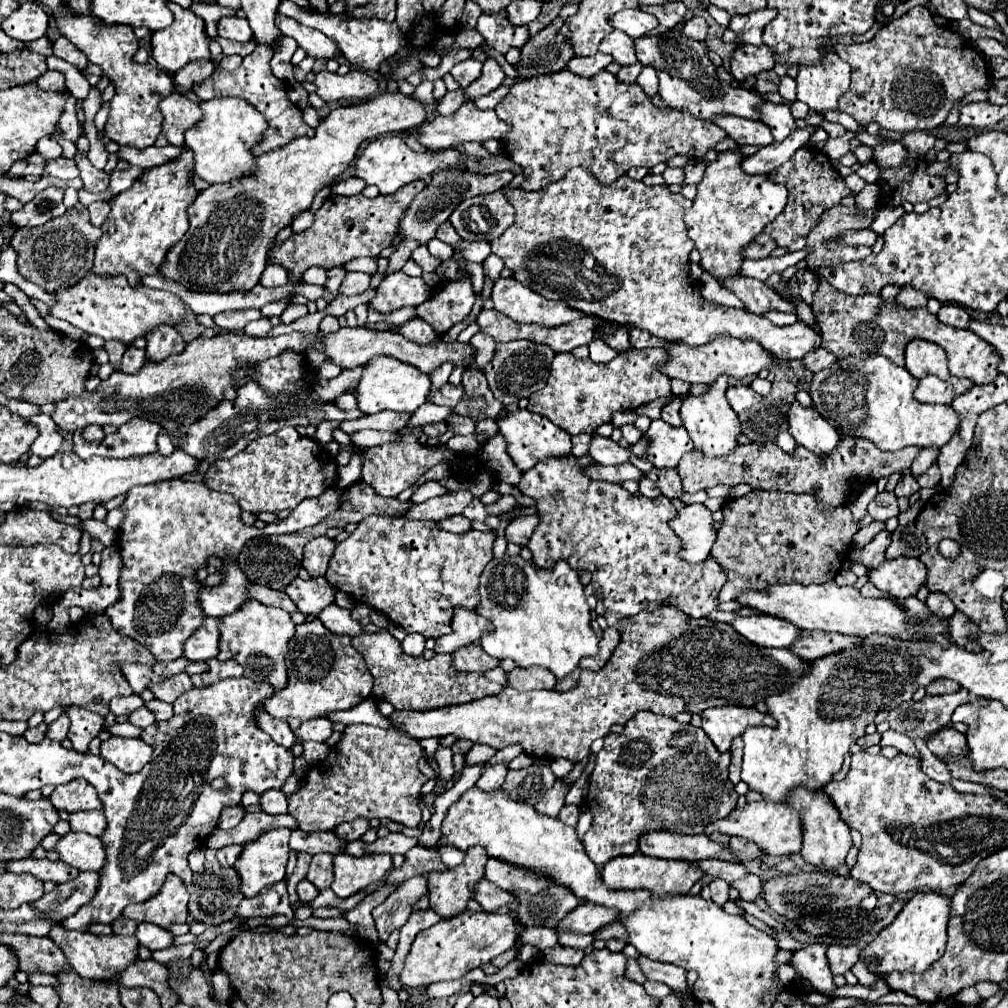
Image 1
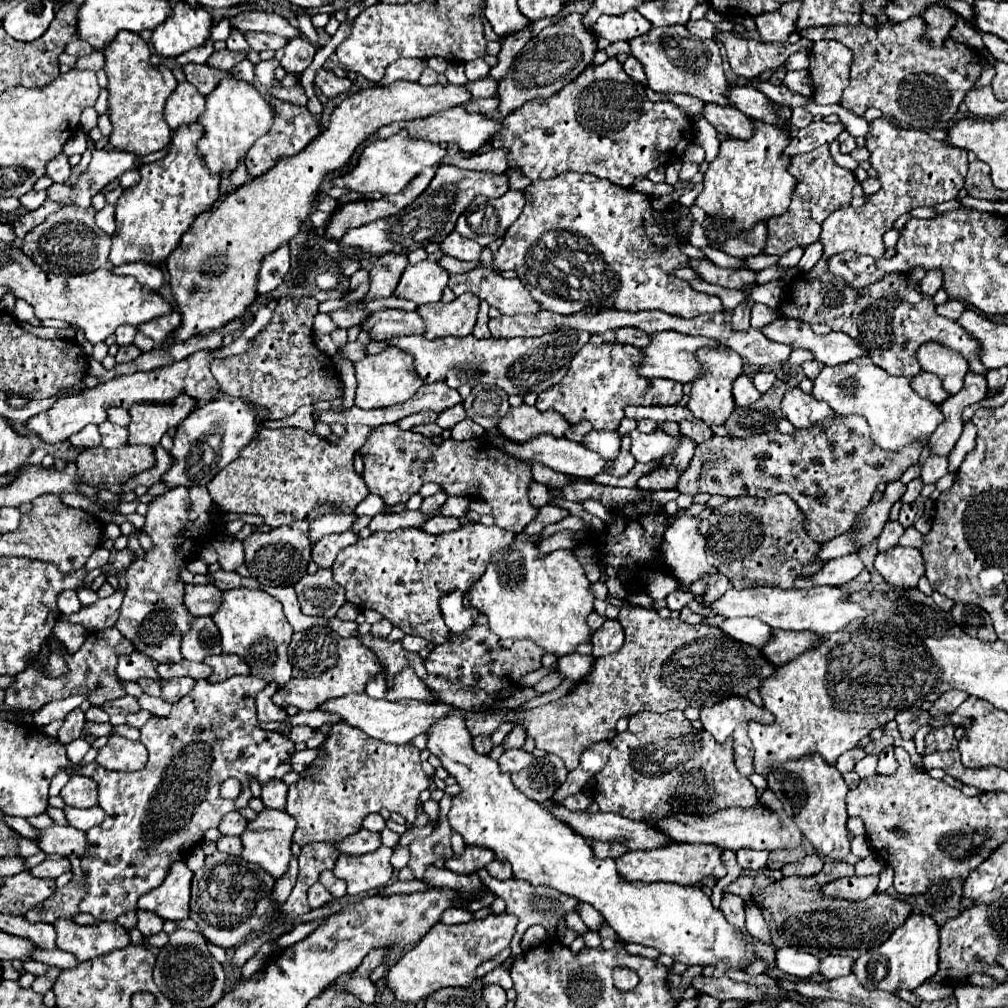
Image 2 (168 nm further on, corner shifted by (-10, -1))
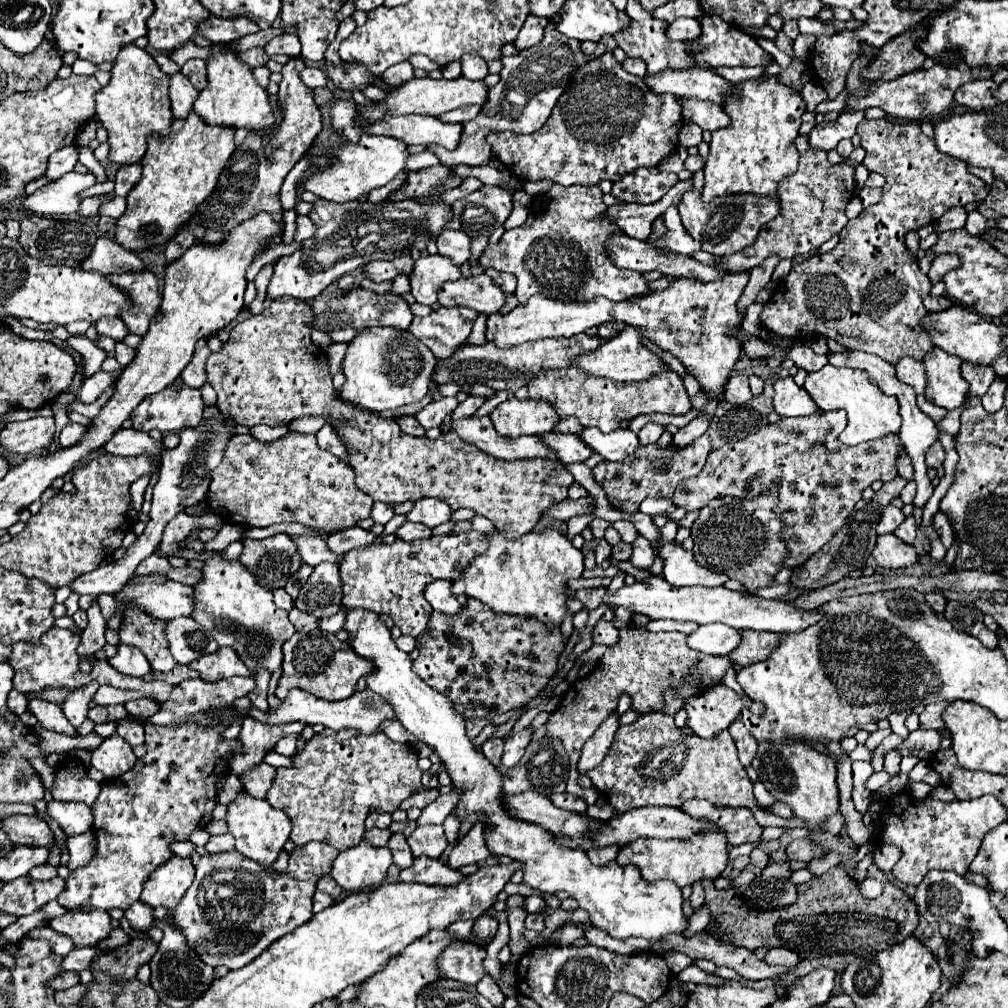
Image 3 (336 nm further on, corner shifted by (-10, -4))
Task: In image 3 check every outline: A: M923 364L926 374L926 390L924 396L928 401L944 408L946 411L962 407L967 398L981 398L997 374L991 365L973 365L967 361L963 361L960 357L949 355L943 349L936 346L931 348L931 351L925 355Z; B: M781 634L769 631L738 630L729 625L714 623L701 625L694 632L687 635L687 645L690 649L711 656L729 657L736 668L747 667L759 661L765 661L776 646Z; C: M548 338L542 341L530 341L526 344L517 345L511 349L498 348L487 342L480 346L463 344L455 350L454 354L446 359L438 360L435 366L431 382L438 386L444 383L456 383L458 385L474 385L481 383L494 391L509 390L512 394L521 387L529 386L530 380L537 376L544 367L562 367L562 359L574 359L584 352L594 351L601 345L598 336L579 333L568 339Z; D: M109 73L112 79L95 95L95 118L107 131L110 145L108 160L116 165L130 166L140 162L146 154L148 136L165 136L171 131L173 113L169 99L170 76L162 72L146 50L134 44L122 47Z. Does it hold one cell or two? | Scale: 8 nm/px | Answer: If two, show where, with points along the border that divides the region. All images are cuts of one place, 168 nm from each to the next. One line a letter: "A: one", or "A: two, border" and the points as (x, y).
A: two, border (963, 361), (960, 365), (960, 374), (968, 384), (967, 397)
B: two, border (740, 630), (740, 642), (726, 655)
C: one
D: one

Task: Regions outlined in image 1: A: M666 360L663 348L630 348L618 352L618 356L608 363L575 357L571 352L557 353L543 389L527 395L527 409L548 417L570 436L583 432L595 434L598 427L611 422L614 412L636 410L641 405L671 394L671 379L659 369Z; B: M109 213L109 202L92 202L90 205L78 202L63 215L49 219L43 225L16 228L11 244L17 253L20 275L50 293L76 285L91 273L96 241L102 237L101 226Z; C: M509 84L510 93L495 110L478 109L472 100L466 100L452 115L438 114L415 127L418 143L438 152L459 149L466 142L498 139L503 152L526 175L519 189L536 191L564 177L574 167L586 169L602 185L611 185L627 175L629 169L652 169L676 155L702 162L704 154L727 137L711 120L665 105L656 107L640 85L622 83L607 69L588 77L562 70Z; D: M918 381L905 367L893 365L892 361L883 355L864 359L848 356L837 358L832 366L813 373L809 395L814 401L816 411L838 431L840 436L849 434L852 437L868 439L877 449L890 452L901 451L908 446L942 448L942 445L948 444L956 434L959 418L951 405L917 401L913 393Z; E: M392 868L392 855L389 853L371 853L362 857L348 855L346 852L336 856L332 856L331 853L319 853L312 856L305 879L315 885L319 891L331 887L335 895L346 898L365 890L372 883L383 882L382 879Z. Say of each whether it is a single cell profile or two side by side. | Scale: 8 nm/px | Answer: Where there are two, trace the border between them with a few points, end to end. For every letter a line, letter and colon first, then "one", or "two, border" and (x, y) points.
A: one
B: two, border (87, 205), (89, 220), (95, 226), (100, 227)
C: two, border (495, 109), (497, 116), (508, 126), (508, 130), (499, 140)
D: one
E: two, border (333, 856), (331, 858), (333, 872), (331, 886)

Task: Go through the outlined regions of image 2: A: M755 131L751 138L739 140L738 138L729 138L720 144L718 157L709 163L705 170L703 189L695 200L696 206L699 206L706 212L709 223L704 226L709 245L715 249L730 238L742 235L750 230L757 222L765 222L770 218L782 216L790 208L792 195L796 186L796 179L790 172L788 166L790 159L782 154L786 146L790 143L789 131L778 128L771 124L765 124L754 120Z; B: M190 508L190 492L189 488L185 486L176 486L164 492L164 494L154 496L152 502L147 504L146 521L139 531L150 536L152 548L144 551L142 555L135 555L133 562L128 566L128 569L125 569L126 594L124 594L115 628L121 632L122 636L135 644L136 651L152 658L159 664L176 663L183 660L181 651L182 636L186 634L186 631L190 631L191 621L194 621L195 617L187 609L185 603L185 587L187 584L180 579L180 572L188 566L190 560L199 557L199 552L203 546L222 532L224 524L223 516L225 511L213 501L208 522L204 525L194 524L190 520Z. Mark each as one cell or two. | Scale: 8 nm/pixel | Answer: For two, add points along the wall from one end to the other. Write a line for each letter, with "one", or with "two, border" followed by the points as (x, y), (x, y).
A: one
B: one

